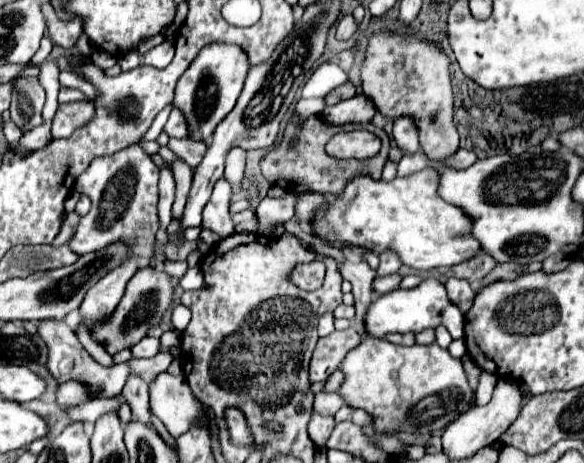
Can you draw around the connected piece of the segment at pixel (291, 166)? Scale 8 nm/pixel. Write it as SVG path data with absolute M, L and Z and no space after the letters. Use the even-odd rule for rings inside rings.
M314 115L314 117L306 119L306 121L302 123L302 131L296 133L296 121L298 121L296 117L290 119L290 123L288 123L288 127L286 127L286 135L284 135L280 147L272 149L272 151L262 159L262 163L260 163L262 173L266 173L266 179L268 179L270 185L276 185L276 187L286 189L286 183L288 183L288 191L292 191L292 193L308 193L308 191L314 191L314 193L324 193L324 195L336 195L336 193L340 193L340 191L344 189L344 183L346 183L346 181L350 181L352 177L360 175L360 173L372 175L374 179L380 179L382 167L384 167L384 163L386 163L386 159L388 159L388 151L390 151L388 135L386 135L382 129L374 127L372 123L368 123L368 131L376 133L376 135L382 139L382 149L380 149L380 153L378 153L376 157L368 159L368 165L364 165L364 161L358 161L358 159L348 159L348 161L344 161L344 159L334 159L334 157L330 157L330 155L324 151L324 147L326 147L326 143L330 141L332 135L342 133L342 131L352 131L352 129L364 129L366 125L354 125L354 123L352 123L352 125L326 125L326 123L322 121L322 117ZM294 137L298 139L298 145L290 149L290 141L292 141Z

